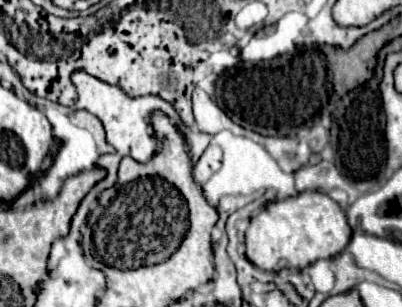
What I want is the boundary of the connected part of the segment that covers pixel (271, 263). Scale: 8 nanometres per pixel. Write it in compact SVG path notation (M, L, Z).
M304 191L296 197L288 197L282 201L268 203L252 221L246 231L246 257L256 267L266 271L280 271L280 269L304 269L318 259L330 259L344 251L352 237L352 227L346 221L346 213L340 209L336 201L332 201L322 191Z

